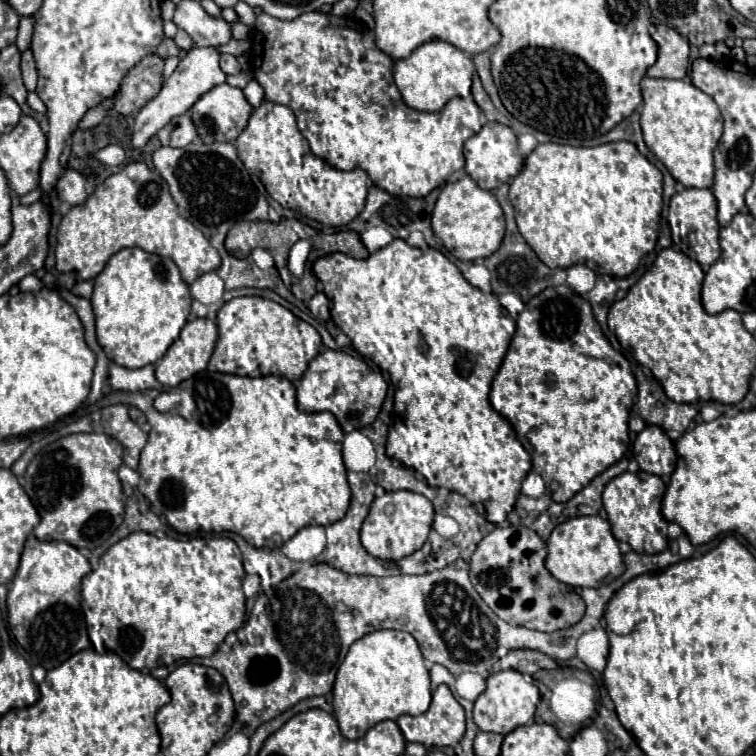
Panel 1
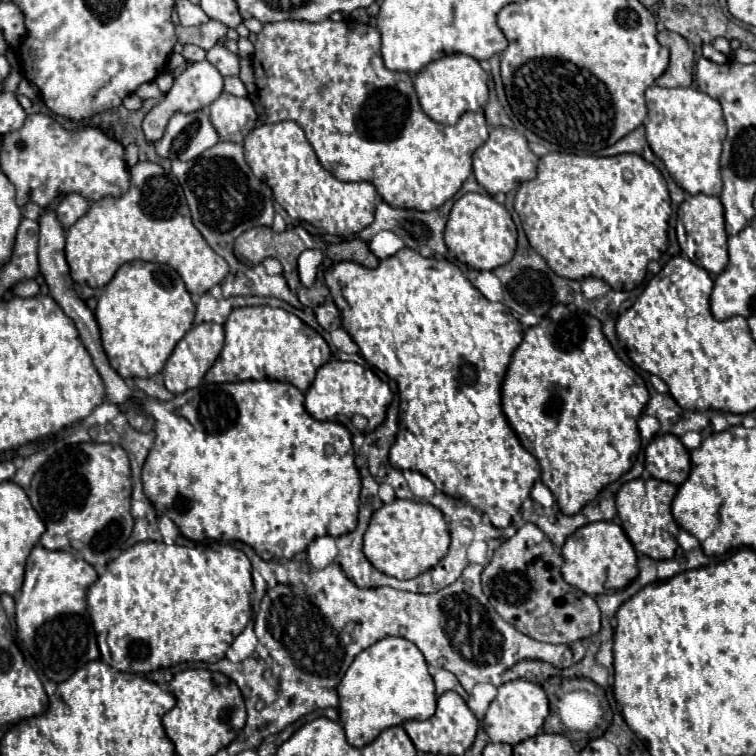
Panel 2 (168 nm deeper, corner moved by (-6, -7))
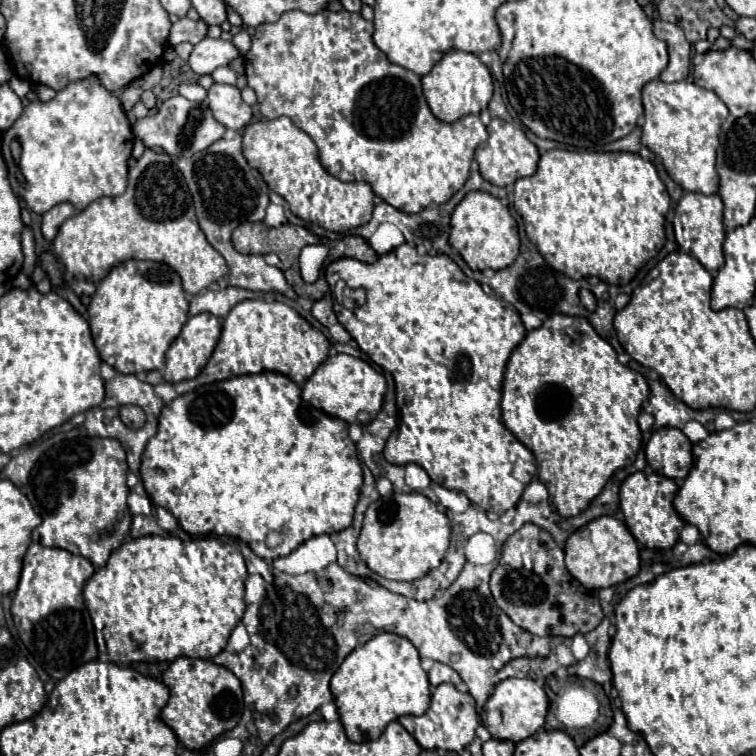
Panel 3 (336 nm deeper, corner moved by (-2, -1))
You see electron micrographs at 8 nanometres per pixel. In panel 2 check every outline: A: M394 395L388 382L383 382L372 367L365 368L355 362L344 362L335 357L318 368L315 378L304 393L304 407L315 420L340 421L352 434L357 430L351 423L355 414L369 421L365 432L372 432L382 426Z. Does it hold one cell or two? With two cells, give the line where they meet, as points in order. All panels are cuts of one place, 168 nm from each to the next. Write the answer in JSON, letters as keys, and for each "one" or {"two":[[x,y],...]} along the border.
{"A":"one"}

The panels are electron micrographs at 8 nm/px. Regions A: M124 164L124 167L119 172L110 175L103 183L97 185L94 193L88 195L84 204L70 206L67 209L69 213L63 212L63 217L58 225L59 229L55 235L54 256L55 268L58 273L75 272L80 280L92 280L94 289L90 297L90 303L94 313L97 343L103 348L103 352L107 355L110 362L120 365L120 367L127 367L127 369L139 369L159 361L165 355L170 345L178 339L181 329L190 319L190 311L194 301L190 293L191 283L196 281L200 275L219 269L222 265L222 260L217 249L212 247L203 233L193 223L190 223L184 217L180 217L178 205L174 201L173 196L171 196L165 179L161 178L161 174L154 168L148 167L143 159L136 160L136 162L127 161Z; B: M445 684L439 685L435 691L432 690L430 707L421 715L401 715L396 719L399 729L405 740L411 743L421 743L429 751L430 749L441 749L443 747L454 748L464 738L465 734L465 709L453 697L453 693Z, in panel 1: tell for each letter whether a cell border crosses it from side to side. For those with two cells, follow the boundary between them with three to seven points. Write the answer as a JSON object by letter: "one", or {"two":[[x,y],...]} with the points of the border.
{"A":{"two":[[91,279],[120,248],[136,245],[148,252],[170,258],[180,276],[190,285]]},"B":"one"}

